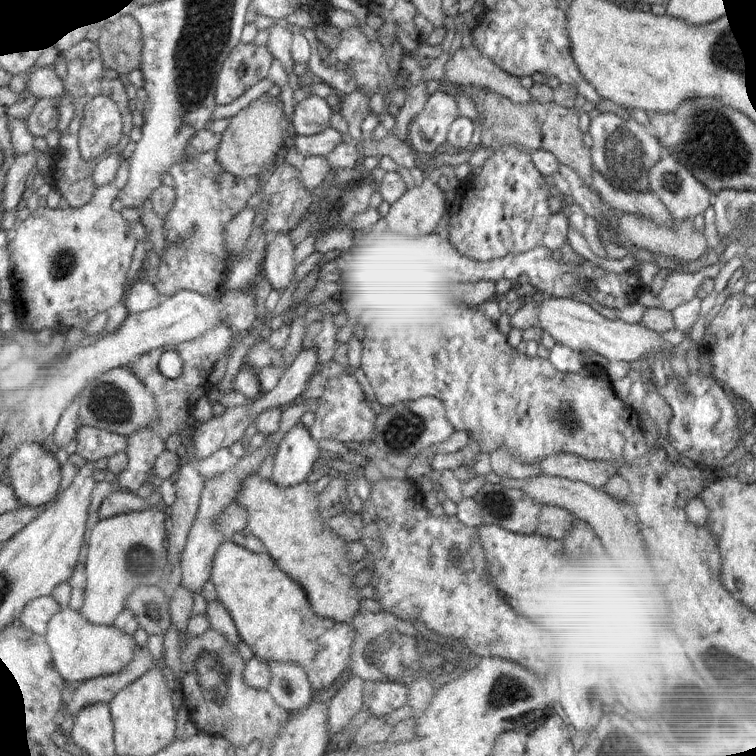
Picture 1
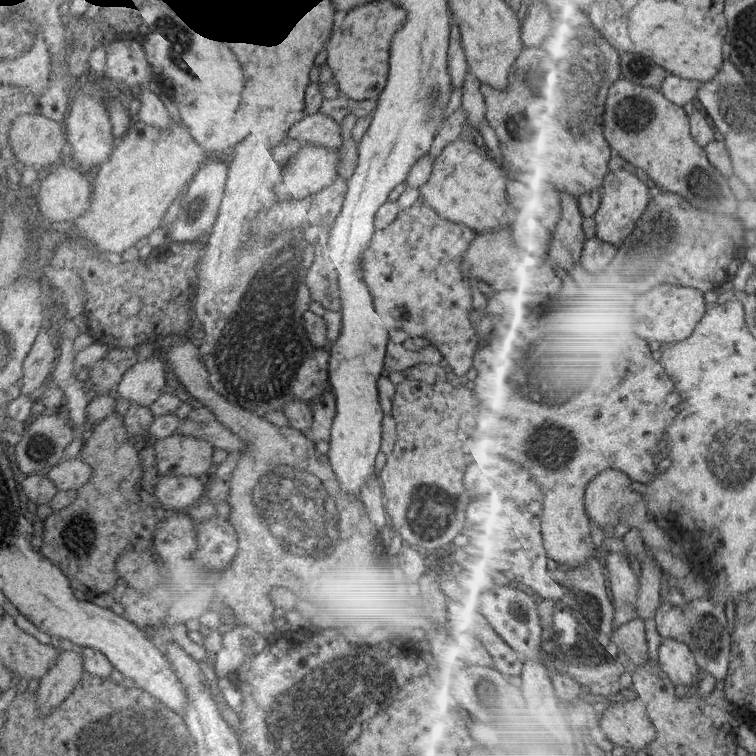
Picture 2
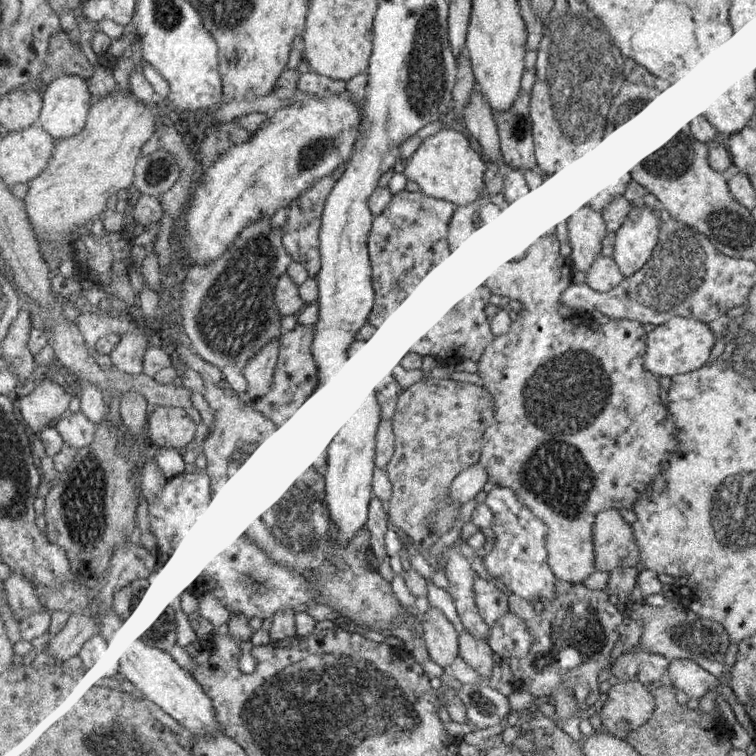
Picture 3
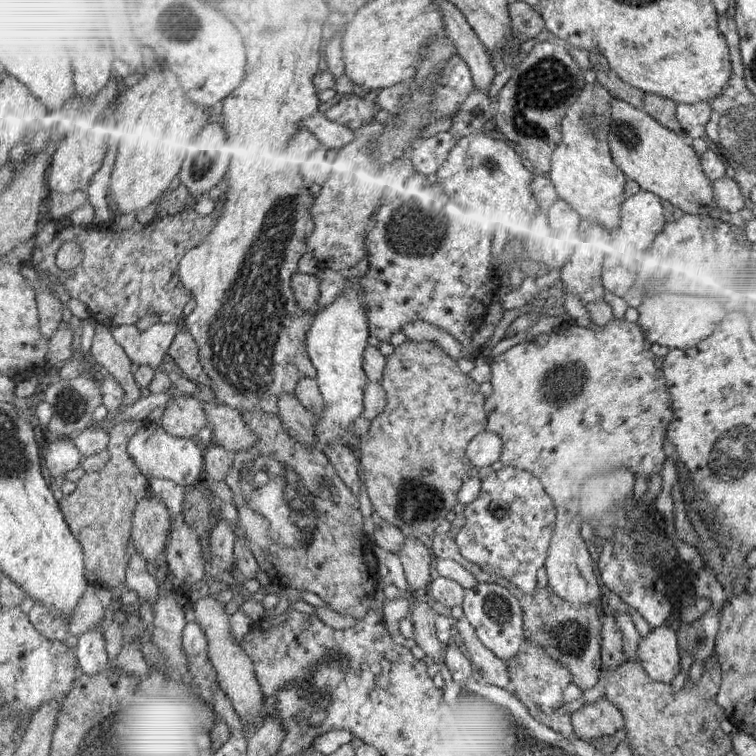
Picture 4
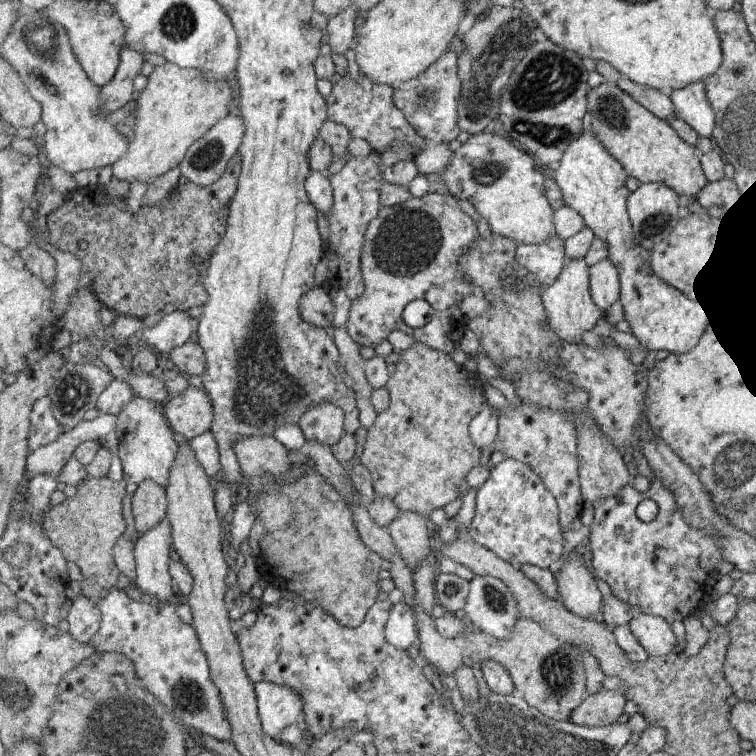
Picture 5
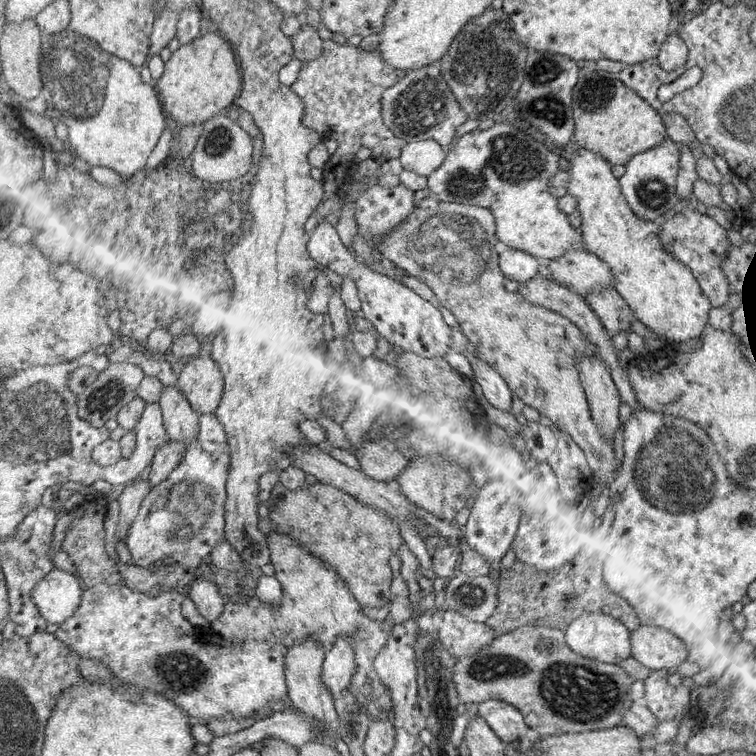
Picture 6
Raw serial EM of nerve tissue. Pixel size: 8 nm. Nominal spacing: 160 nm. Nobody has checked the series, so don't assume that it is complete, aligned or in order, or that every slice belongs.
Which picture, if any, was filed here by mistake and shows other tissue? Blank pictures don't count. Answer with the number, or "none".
1

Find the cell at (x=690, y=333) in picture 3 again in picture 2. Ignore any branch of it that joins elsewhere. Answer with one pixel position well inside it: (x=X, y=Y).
(x=669, y=313)

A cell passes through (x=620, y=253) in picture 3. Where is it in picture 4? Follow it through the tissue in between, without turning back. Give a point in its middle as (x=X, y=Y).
(x=644, y=216)

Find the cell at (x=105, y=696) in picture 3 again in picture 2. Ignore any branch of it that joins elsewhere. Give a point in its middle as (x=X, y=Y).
(x=109, y=737)

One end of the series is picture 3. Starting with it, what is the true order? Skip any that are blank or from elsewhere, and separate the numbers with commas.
3, 2, 4, 5, 6

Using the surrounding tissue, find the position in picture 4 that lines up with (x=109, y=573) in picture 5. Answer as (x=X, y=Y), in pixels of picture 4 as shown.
(x=116, y=578)

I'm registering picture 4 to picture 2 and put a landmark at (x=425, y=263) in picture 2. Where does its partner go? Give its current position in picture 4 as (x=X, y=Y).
(x=443, y=247)

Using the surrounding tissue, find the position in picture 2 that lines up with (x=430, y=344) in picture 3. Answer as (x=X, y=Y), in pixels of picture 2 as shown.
(x=409, y=336)

